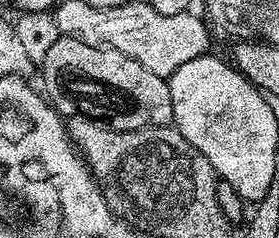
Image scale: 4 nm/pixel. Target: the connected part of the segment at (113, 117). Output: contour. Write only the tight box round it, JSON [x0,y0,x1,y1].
[41,35,173,129]

